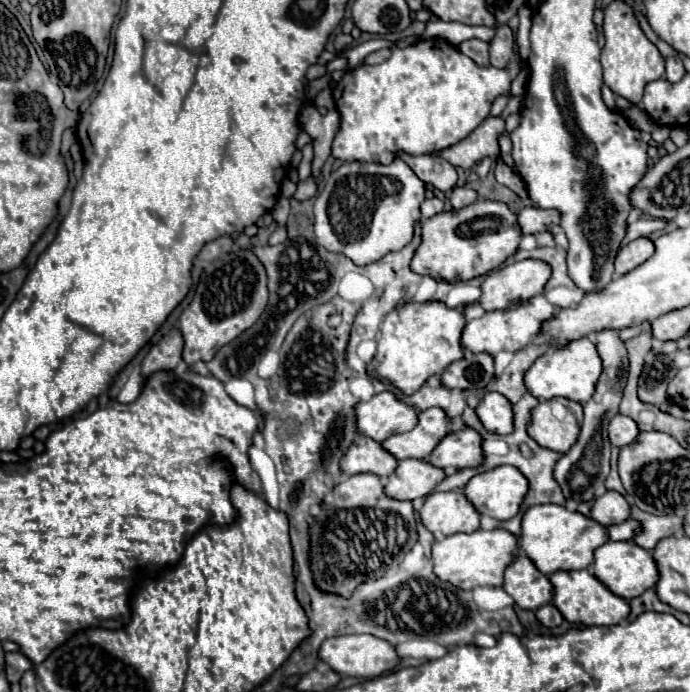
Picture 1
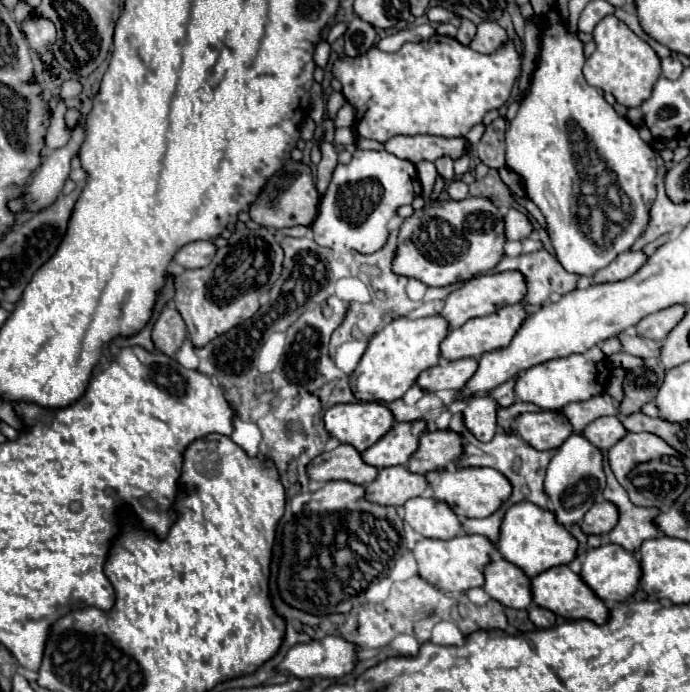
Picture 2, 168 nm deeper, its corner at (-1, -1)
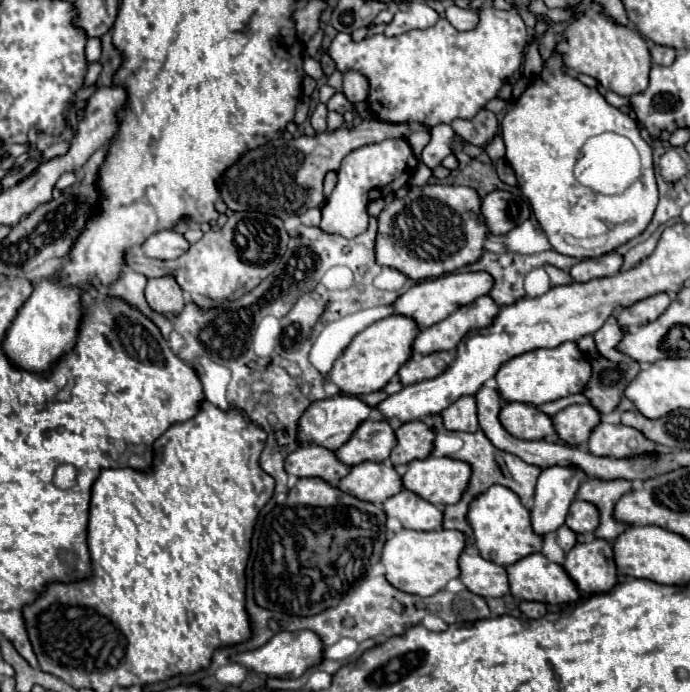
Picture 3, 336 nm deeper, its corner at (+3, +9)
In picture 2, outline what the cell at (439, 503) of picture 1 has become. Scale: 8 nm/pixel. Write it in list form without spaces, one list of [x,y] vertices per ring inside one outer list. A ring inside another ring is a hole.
[[[432,495],[414,497],[404,505],[404,521],[420,535],[434,539],[452,539],[460,533],[462,523],[446,503],[438,503]]]

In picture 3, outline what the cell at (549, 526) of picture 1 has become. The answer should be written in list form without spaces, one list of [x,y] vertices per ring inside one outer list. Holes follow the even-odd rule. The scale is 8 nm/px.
[[[492,485],[486,493],[474,497],[468,505],[466,521],[474,531],[474,541],[480,555],[502,567],[512,565],[530,553],[540,553],[544,543],[544,539],[532,531],[530,511],[520,503],[514,491],[502,485]]]

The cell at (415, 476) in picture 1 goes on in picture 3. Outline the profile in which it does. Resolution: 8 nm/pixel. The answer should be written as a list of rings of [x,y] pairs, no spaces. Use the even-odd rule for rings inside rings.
[[[366,461],[362,465],[354,465],[346,477],[342,477],[336,485],[344,493],[358,497],[360,501],[384,503],[388,497],[400,493],[402,477],[394,471],[390,463],[372,463]]]

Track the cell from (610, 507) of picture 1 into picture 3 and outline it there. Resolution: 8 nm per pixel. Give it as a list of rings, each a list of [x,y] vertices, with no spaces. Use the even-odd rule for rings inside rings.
[[[576,499],[570,505],[566,527],[570,527],[574,533],[592,533],[598,527],[598,509],[594,509],[592,503]]]

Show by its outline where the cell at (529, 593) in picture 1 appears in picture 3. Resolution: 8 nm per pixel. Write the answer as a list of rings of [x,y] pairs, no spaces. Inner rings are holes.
[[[476,547],[475,549],[476,551],[472,555],[463,550],[462,555],[458,557],[458,567],[460,567],[460,577],[458,579],[474,595],[480,595],[480,597],[504,597],[508,593],[508,575],[506,575],[506,569],[496,565],[496,563],[492,563],[492,561],[482,559]]]

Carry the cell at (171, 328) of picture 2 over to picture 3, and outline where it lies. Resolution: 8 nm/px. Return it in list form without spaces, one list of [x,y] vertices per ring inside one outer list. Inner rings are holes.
[[[152,277],[146,285],[146,299],[150,307],[158,313],[170,315],[178,313],[184,307],[184,293],[174,277]]]

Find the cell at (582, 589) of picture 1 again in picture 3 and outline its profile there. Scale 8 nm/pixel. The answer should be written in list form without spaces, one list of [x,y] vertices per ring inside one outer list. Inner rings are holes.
[[[542,553],[526,555],[520,561],[516,561],[514,565],[508,565],[504,569],[508,573],[510,593],[516,599],[522,599],[522,601],[540,601],[540,603],[552,603],[552,605],[574,603],[574,601],[580,599],[580,593],[578,593],[574,581],[568,577],[568,573],[560,565],[548,561]]]

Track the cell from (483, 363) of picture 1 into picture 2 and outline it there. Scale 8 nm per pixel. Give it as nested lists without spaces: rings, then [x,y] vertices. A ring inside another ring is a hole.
[[[458,359],[458,361],[440,361],[436,367],[426,369],[418,377],[418,385],[424,391],[440,391],[440,389],[462,389],[462,383],[470,379],[478,371],[476,359]]]

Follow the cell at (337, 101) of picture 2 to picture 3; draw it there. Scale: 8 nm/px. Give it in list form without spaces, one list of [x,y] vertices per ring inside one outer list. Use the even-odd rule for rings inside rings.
[[[318,103],[316,109],[314,109],[314,113],[312,113],[312,117],[310,117],[312,127],[314,127],[316,133],[322,133],[326,129],[326,113],[328,113],[326,105],[324,103]]]

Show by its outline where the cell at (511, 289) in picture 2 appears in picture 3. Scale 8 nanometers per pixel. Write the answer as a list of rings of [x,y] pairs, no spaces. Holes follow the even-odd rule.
[[[452,273],[452,275],[438,277],[438,279],[420,281],[392,303],[392,311],[396,315],[410,317],[418,325],[418,329],[424,329],[424,327],[430,327],[430,325],[446,319],[458,307],[468,305],[482,295],[488,295],[492,285],[494,285],[494,279],[488,273]]]

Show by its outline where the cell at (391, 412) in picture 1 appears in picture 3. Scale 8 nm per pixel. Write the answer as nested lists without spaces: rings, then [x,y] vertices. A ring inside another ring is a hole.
[[[340,395],[338,399],[324,399],[324,401],[314,401],[298,419],[298,441],[300,443],[312,443],[312,445],[320,445],[324,449],[336,451],[338,447],[342,447],[350,435],[354,433],[354,429],[372,413],[372,409],[360,401],[358,397],[352,395]]]

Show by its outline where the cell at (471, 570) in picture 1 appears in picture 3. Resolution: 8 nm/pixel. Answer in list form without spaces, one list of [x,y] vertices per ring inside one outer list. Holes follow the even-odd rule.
[[[402,529],[390,535],[382,549],[382,565],[386,569],[386,581],[412,595],[430,597],[446,587],[446,583],[460,575],[458,557],[464,549],[464,535],[460,531],[410,531]]]

